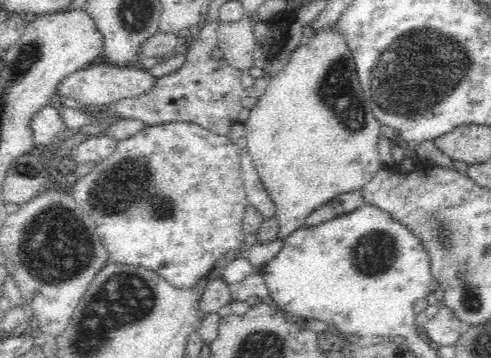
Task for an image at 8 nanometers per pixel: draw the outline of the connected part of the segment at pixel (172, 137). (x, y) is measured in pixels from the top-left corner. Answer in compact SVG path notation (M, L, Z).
M178 121L178 123L164 123L164 125L152 125L152 127L146 126L133 136L121 138L116 145L116 151L114 151L108 159L96 163L90 173L76 180L72 187L71 194L76 200L76 203L78 203L96 223L98 236L100 236L103 247L106 249L108 255L108 262L143 267L155 271L173 287L190 289L190 287L194 287L198 281L208 279L208 275L212 273L216 260L230 251L235 252L235 258L245 258L256 268L262 265L265 266L268 261L280 253L280 249L282 249L282 245L284 245L284 242L278 238L268 244L260 244L258 242L252 246L245 244L247 234L243 231L241 222L246 209L249 207L249 201L242 177L240 149L240 146L234 144L228 136L218 135L195 123L182 123Z

